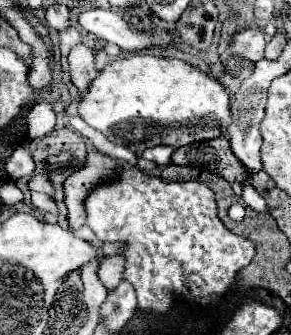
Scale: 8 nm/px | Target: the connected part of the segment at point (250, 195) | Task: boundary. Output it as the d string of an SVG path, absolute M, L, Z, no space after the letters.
M246 185L246 187L244 187L242 199L244 199L244 203L246 203L252 211L268 211L268 205L266 205L264 197L262 197L252 185Z

